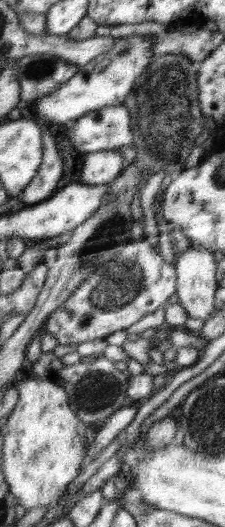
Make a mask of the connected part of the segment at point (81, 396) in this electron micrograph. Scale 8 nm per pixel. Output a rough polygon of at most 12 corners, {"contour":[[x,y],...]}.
{"contour":[[53,350],[36,377],[65,389],[87,434],[127,405],[129,373],[100,355],[63,364]]}

